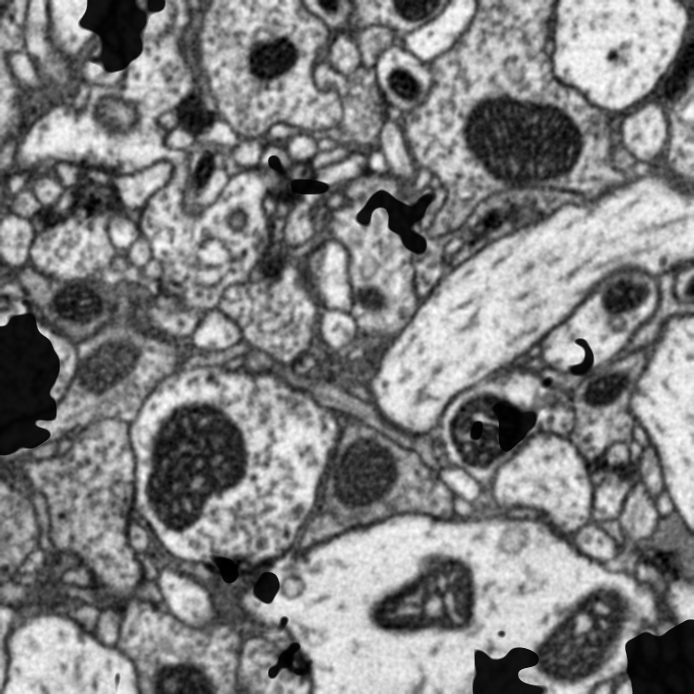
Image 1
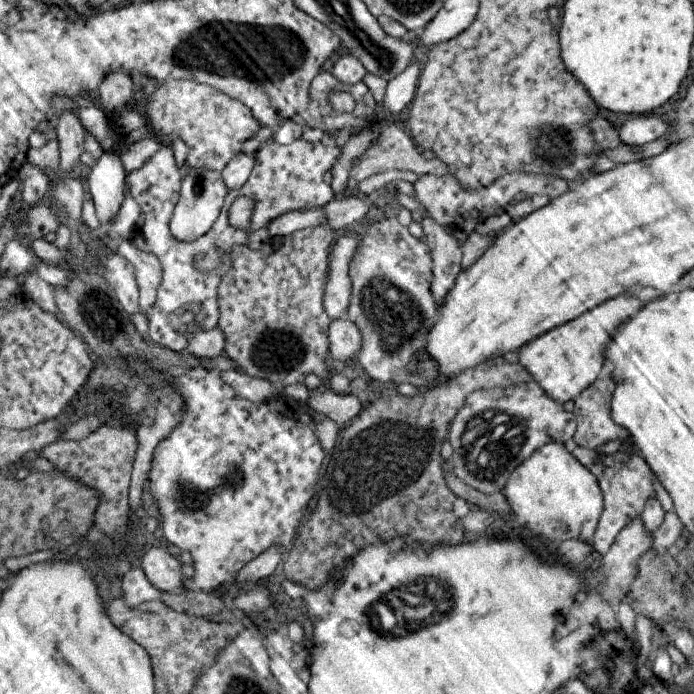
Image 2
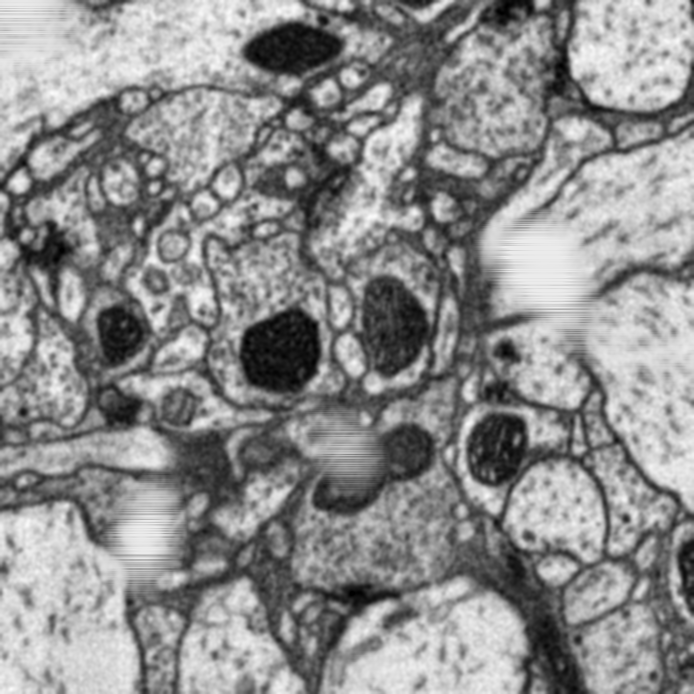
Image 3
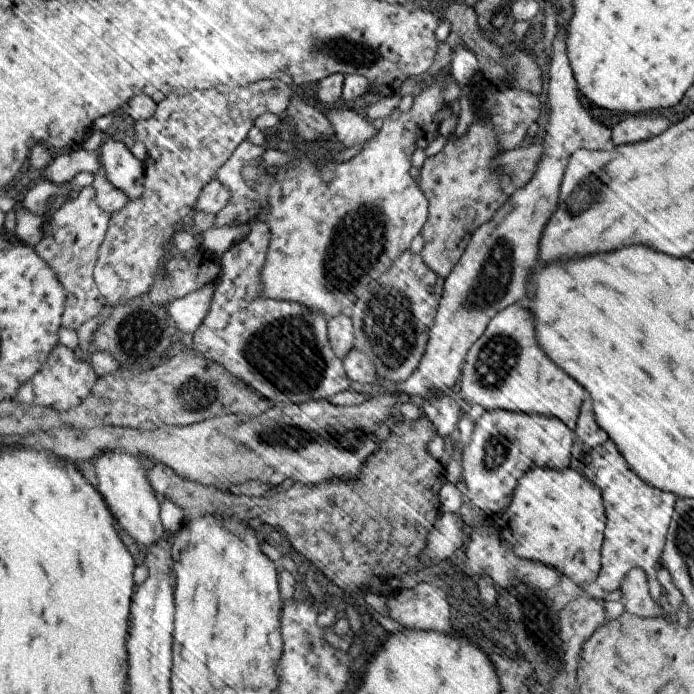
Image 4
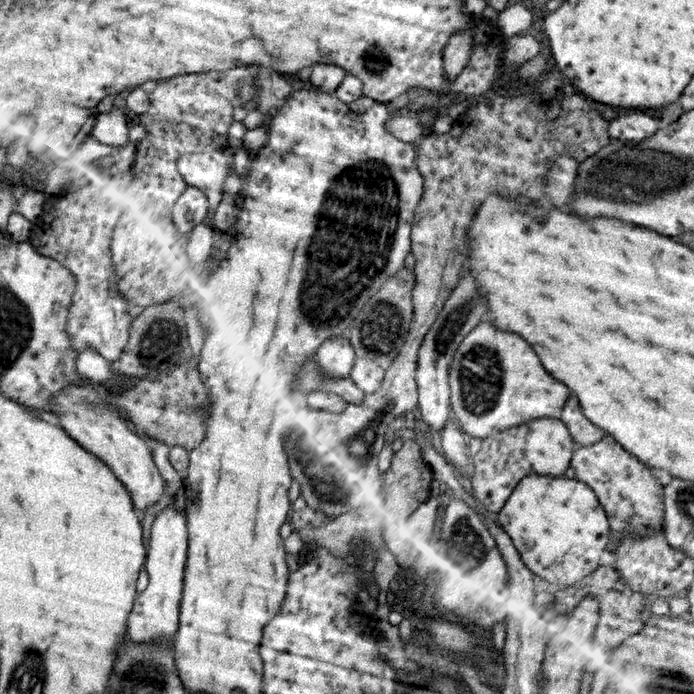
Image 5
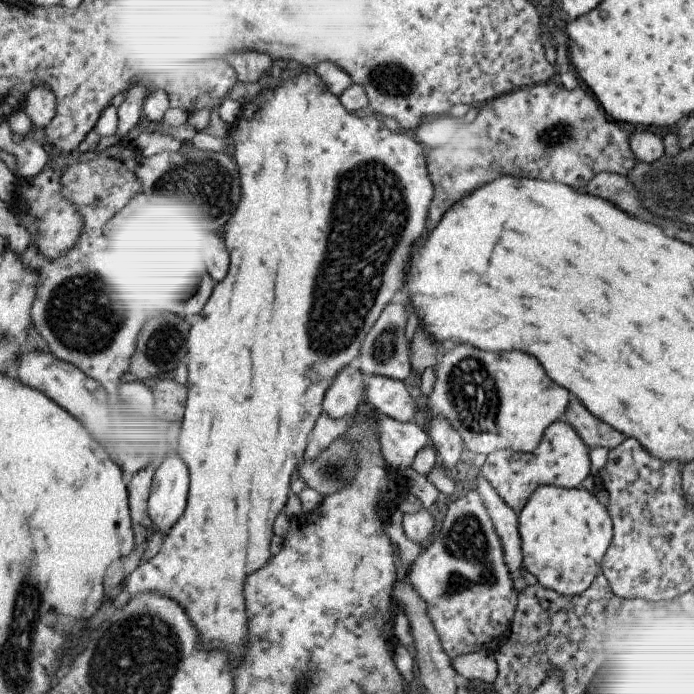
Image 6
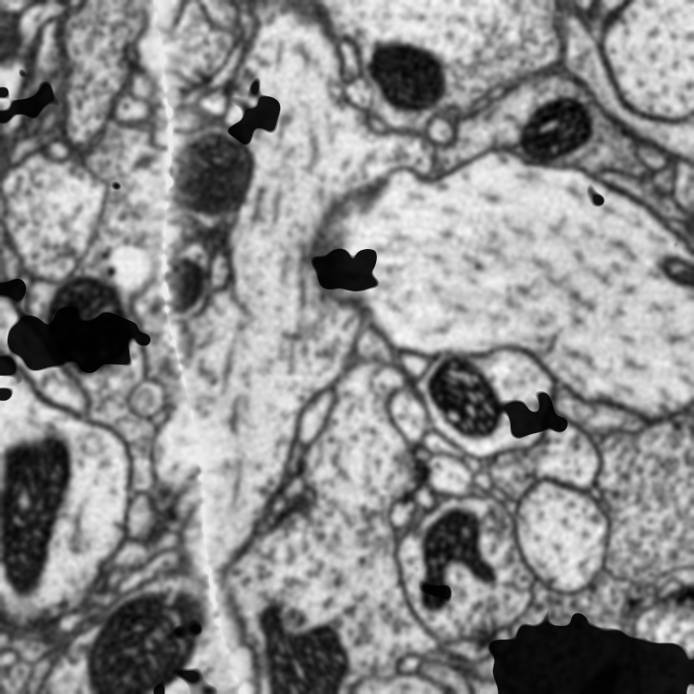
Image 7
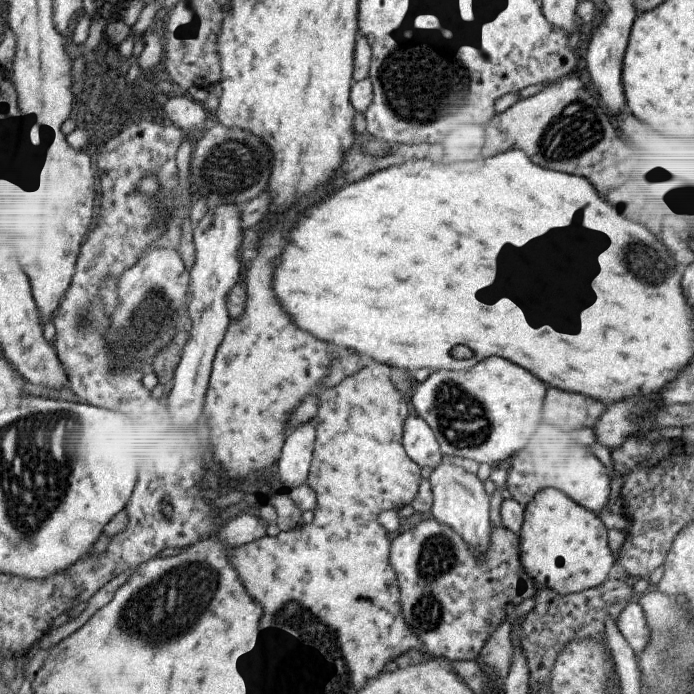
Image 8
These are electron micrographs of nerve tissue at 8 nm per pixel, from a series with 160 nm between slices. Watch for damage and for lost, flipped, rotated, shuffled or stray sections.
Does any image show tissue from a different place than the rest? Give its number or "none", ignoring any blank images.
none

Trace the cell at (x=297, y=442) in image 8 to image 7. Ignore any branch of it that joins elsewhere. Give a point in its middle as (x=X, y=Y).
(x=317, y=414)

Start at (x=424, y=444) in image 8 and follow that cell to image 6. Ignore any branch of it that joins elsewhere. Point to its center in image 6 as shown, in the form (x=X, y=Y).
(x=390, y=395)

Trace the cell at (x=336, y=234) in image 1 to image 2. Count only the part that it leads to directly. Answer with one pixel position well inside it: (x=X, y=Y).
(x=393, y=303)

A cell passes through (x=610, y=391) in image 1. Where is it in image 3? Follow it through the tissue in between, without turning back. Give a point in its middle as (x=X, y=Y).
(x=598, y=435)

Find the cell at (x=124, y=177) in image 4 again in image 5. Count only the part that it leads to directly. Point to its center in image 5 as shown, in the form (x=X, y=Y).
(x=113, y=128)

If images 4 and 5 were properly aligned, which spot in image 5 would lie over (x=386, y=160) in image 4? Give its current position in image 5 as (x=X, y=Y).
(x=380, y=155)

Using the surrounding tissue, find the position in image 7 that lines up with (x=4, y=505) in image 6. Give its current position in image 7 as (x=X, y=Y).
(x=5, y=513)

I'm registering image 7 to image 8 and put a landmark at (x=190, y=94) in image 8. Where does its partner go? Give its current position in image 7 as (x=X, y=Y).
(x=188, y=86)

